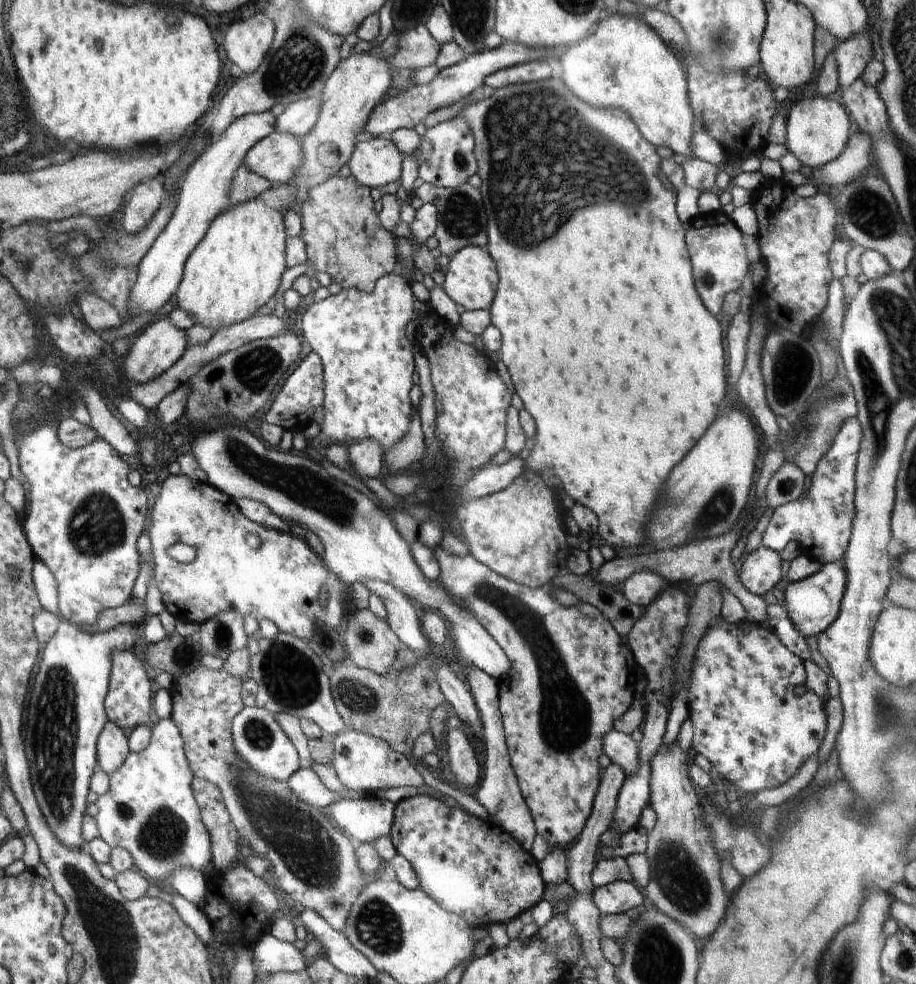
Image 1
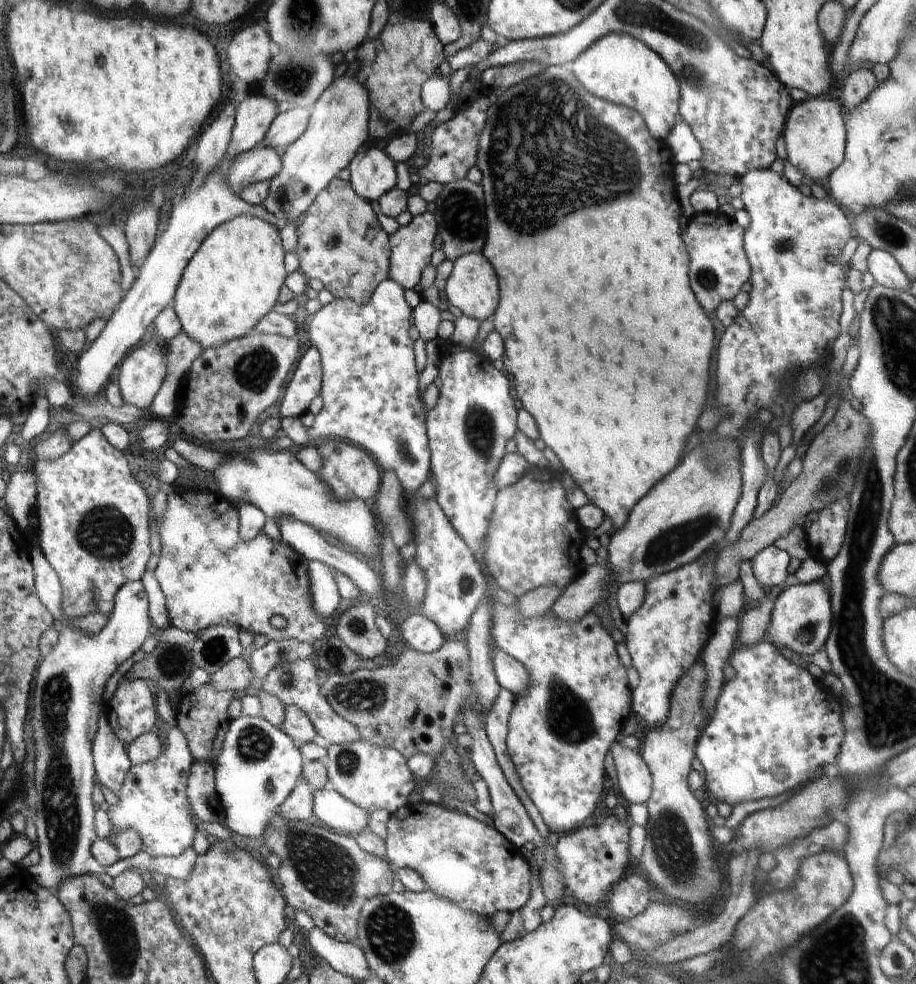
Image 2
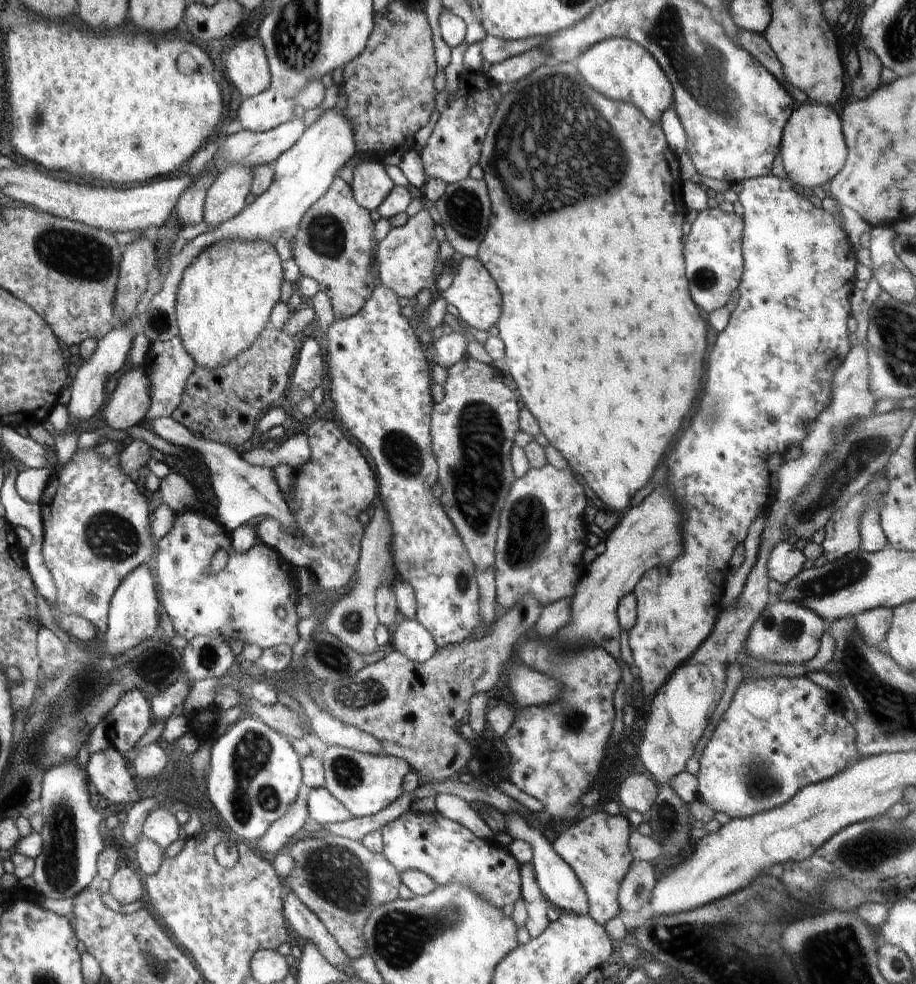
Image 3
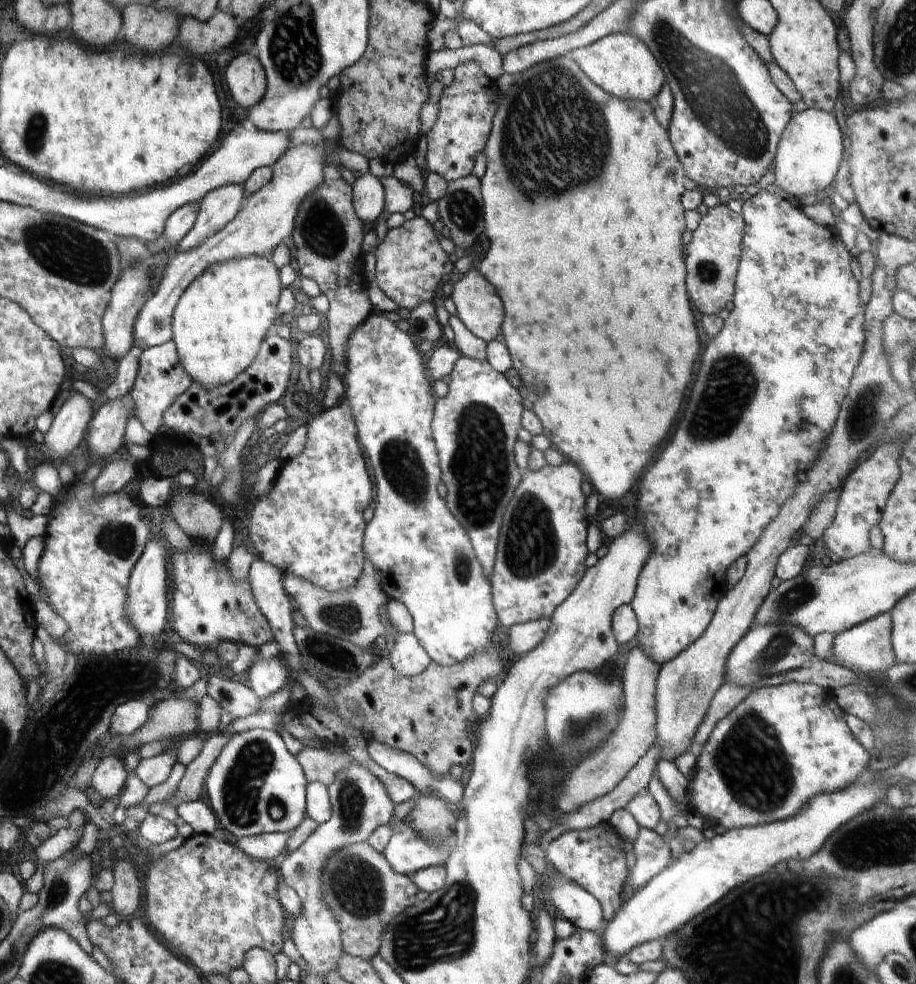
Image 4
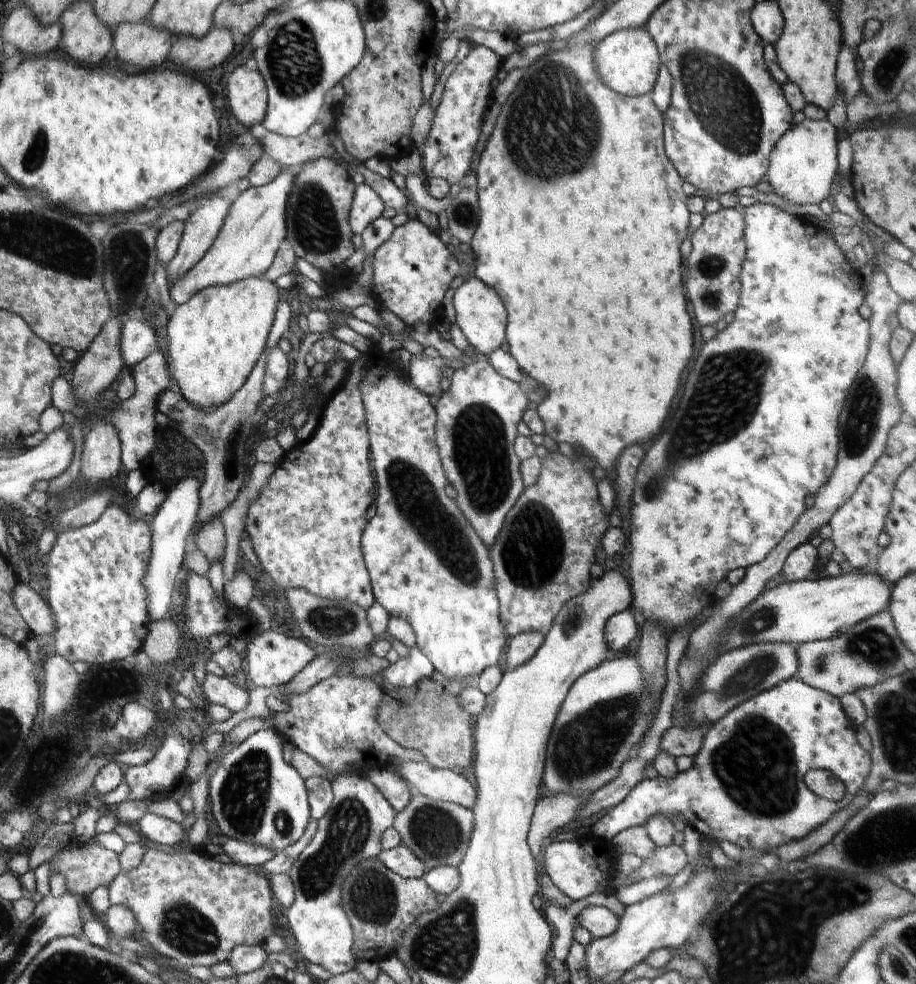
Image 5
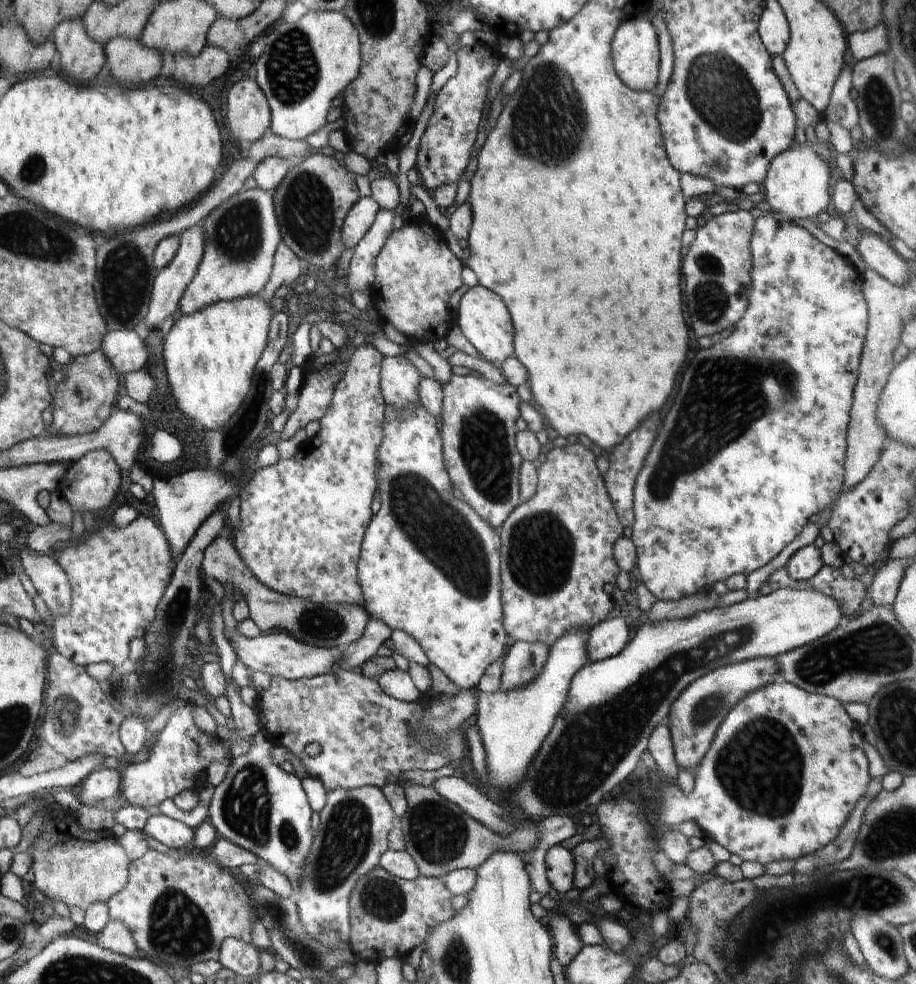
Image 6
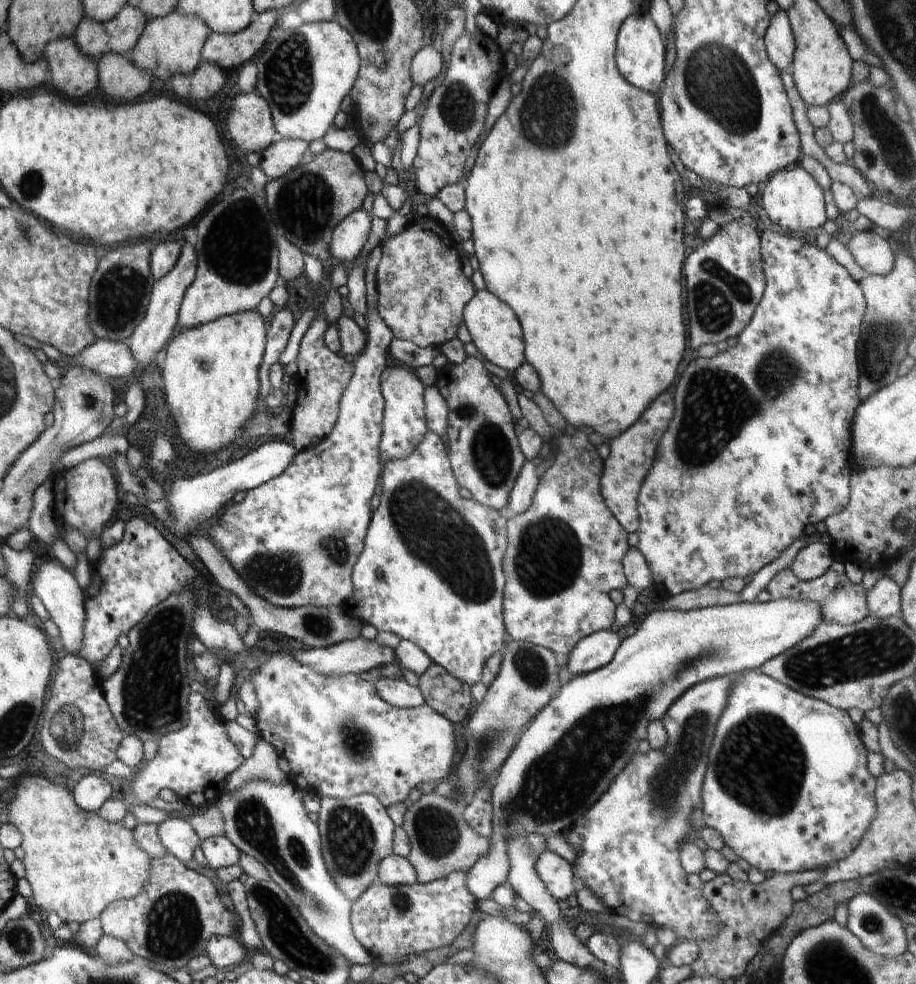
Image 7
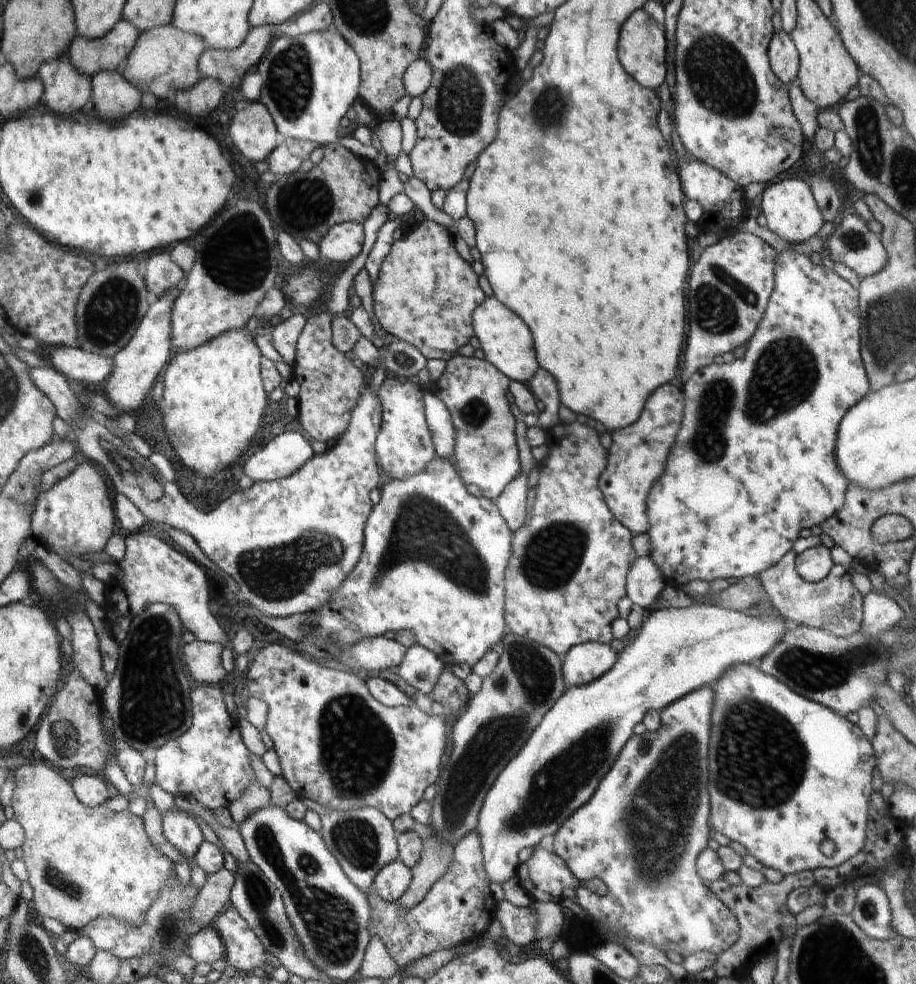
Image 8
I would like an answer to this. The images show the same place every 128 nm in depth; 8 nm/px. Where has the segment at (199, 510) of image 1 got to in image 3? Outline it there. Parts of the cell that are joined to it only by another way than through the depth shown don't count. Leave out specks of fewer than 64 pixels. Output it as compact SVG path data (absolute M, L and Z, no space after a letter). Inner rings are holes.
M196 511L175 514L172 530L170 530L164 538L158 541L154 562L156 584L159 588L159 600L163 606L163 610L168 613L175 632L180 636L184 636L184 638L188 641L191 641L192 638L196 638L196 636L218 636L218 634L220 634L220 636L224 636L224 638L234 638L237 636L245 643L256 644L256 646L259 646L262 650L272 648L272 646L279 644L287 644L288 646L292 646L292 648L296 648L296 644L298 644L298 640L300 640L297 627L298 614L296 614L296 598L299 598L300 595L296 592L296 590L294 590L294 588L292 588L292 576L290 576L290 572L292 572L293 566L290 566L288 562L282 562L282 558L280 558L280 556L276 556L270 548L266 548L264 544L258 542L252 546L252 550L249 550L248 554L238 554L238 552L234 552L230 538L231 536L228 536L228 532L224 530L224 526L218 522L217 518L210 518L210 516L206 516L206 514L201 511ZM217 551L224 551L227 554L227 564L219 574L206 574L206 572L208 572L208 568L210 568L212 556L214 556ZM280 606L286 610L286 618L284 620L278 618L278 615L276 614L276 610L278 610Z

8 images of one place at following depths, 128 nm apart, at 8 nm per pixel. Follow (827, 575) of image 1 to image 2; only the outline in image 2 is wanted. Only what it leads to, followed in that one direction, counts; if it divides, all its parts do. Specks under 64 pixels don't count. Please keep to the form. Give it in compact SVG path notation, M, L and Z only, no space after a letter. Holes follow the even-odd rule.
M809 582L788 586L776 598L765 639L778 650L786 648L800 654L805 661L825 645L832 628L832 604L826 582Z

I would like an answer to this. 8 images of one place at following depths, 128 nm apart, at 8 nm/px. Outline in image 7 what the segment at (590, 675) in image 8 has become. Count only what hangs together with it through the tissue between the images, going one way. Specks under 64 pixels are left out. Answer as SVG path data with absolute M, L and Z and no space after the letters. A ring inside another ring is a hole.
M614 628L601 629L581 639L572 650L566 667L572 674L582 675L607 666L624 640L620 636Z

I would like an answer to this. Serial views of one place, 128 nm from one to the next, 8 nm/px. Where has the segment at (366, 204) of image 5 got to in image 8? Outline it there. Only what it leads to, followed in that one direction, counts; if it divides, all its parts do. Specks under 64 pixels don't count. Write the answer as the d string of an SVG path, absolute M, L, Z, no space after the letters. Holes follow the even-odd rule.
M345 221L328 230L317 246L322 259L346 264L358 257L363 248L364 237L362 223Z

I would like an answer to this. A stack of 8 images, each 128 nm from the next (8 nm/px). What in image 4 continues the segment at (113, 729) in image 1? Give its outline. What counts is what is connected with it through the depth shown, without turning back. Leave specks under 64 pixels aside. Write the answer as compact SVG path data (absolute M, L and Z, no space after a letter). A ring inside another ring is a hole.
M106 754L92 772L91 785L105 801L108 798L117 801L118 796L125 790L127 777L128 772L122 757Z

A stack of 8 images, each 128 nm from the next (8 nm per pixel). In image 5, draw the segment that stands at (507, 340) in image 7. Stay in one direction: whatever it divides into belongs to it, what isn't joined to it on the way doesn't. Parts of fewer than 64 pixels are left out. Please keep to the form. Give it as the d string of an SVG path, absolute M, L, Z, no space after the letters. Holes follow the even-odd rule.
M467 276L464 283L456 289L453 304L456 311L454 325L464 333L476 356L486 358L494 350L500 350L506 340L506 308L491 286L486 286L476 277Z

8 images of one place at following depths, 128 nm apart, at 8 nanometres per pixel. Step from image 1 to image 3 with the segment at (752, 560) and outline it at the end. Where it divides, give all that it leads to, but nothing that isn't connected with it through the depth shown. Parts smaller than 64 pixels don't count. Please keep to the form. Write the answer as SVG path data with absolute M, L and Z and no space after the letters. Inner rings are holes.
M787 541L778 542L768 557L766 565L768 578L786 585L803 569L802 565L805 562L806 557L802 554L802 550Z

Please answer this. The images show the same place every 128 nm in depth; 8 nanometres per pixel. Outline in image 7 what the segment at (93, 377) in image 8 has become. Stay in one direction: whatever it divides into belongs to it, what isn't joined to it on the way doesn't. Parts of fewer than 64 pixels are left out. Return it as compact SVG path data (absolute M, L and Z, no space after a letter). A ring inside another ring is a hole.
M98 339L93 345L88 346L80 357L70 363L83 365L108 379L126 378L130 375L137 375L138 372L136 360L127 340L114 342Z

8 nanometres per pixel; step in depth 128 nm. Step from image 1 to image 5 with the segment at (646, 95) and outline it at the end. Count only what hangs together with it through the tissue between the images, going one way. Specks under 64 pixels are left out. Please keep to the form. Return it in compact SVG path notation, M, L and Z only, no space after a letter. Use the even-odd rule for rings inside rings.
M645 27L622 28L612 34L608 34L594 48L594 58L598 68L600 82L604 86L616 90L624 96L644 96L649 94L656 84L660 70L660 56L652 34Z

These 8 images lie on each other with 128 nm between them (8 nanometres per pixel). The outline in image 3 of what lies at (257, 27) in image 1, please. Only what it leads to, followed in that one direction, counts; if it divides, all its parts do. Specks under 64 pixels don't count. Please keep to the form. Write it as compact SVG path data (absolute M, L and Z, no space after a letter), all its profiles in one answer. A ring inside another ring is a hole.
M249 39L240 42L226 54L226 74L232 80L235 88L240 92L242 101L244 97L250 98L255 94L260 94L268 90L270 84L270 68L264 46L258 39Z

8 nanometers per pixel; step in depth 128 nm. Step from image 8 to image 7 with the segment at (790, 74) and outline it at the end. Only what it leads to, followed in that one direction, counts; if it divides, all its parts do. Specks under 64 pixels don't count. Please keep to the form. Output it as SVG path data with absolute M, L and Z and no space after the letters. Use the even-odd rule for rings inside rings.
M781 9L771 16L765 31L765 50L768 59L779 73L790 71L796 52L795 37L789 17Z

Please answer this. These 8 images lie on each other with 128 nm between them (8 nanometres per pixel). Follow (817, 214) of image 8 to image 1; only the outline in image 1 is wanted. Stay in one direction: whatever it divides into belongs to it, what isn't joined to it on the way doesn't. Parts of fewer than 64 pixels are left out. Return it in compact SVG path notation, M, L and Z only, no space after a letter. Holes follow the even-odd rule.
M814 96L796 99L786 116L788 152L809 168L822 168L831 160L836 160L850 138L855 124L847 110L836 100Z

